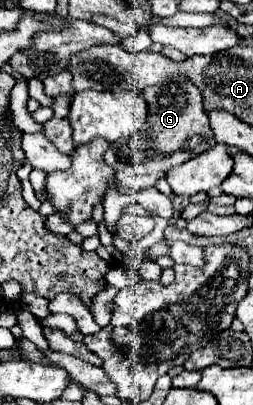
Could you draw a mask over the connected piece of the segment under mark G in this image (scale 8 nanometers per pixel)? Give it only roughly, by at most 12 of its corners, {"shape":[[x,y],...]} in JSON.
{"shape":[[186,74],[146,88],[148,130],[104,156],[126,190],[216,146]]}

